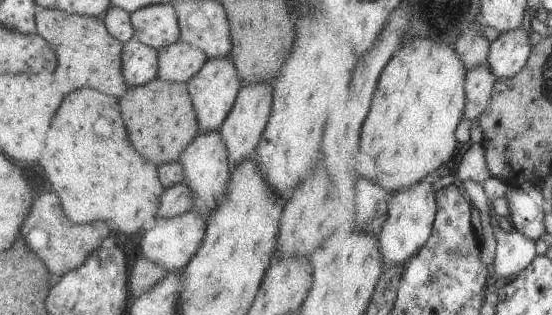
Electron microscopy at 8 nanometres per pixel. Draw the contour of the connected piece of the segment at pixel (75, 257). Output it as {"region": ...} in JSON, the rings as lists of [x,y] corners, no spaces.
{"region":[[[44,193],[40,197],[34,196],[29,214],[22,222],[19,233],[27,246],[44,261],[48,271],[61,276],[80,267],[96,248],[101,247],[102,239],[112,235],[113,229],[106,227],[106,223],[77,224],[70,221],[63,212],[58,195]]]}

